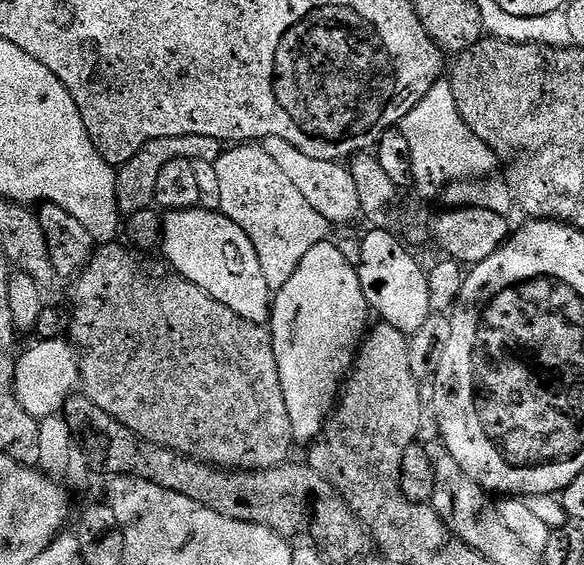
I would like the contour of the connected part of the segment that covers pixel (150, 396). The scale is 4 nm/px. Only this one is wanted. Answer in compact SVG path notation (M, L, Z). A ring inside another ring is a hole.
M124 243L101 245L93 252L88 265L71 282L72 290L69 291L68 297L72 300L73 313L68 321L67 336L73 346L82 350L80 379L83 396L98 403L102 411L118 419L118 423L130 427L130 431L134 431L142 439L158 443L162 447L177 449L179 453L185 453L196 461L218 465L221 469L273 469L276 465L285 464L289 460L288 452L294 448L294 442L290 427L290 411L286 411L286 395L282 395L282 379L278 375L278 359L274 359L271 332L264 325L250 323L250 319L234 315L230 307L218 303L218 299L202 291L202 287L176 275L164 277L162 270L155 269L150 262L143 261L140 257L143 256Z

